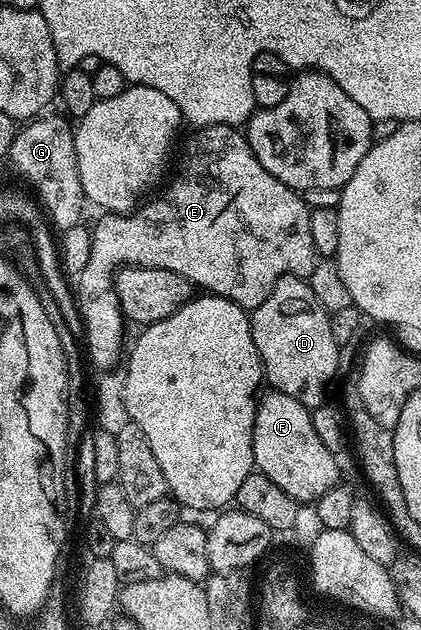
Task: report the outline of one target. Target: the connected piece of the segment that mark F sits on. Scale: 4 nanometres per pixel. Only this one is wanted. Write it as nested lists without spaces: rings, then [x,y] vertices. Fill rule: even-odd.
[[[276,391],[266,392],[266,397],[262,396],[257,403],[257,414],[255,415],[255,431],[253,432],[253,463],[256,472],[267,475],[267,479],[271,479],[271,483],[275,483],[280,490],[285,491],[287,495],[291,495],[291,499],[295,499],[298,503],[317,502],[327,490],[335,484],[338,484],[339,477],[337,477],[337,461],[338,458],[331,452],[327,451],[327,447],[323,447],[323,442],[320,441],[318,433],[315,432],[315,423],[313,422],[313,415],[303,403],[299,403],[299,399],[291,399],[291,395],[283,395]]]

